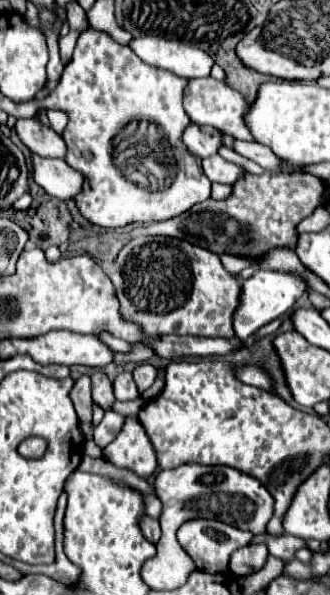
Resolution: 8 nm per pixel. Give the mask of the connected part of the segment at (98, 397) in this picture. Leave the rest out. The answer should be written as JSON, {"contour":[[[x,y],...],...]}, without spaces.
{"contour":[[[93,372],[93,374],[91,374],[91,398],[93,398],[93,402],[99,404],[105,412],[111,410],[111,406],[115,404],[111,380],[109,380],[103,372]]]}

